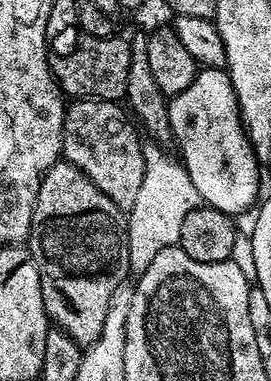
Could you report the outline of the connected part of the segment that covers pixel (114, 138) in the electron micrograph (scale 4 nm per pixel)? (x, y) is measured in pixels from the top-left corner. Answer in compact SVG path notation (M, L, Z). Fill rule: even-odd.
M75 98L66 108L64 125L62 126L62 154L65 162L76 165L83 171L124 213L130 212L136 201L136 193L140 193L140 184L144 182L143 142L138 141L139 132L130 125L131 120L121 111L119 104L112 100Z

